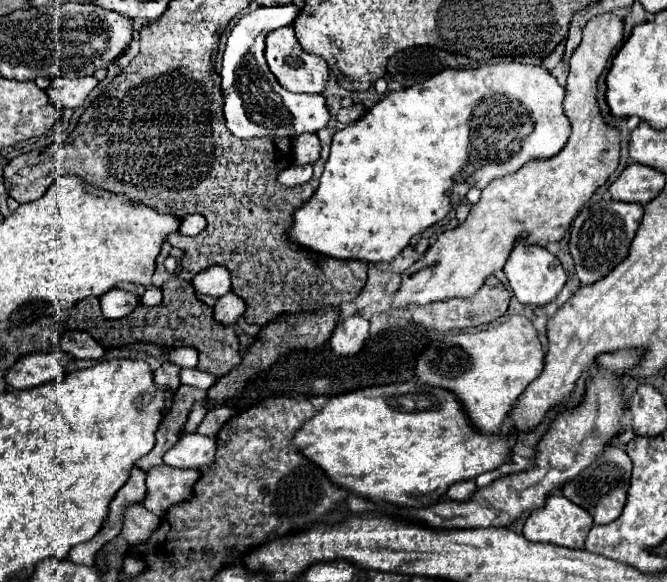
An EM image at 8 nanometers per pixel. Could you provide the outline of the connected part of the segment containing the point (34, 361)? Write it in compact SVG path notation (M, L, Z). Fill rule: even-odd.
M60 352L24 356L12 368L6 370L4 380L14 390L28 390L44 382L60 380L62 378L60 356L62 356Z

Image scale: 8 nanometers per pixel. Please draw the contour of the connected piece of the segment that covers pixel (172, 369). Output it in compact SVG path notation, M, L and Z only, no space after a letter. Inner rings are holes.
M164 362L156 372L154 372L154 382L160 388L168 388L168 390L176 390L180 386L180 366L172 364L172 362Z

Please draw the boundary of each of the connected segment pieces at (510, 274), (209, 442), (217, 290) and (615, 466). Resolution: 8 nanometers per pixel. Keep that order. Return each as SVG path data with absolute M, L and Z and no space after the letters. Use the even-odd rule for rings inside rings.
M524 244L516 246L510 252L510 258L504 266L504 274L510 282L514 296L518 298L518 302L534 304L534 306L544 306L548 302L552 302L566 282L566 274L560 266L560 260L542 246L524 246Z
M198 432L182 434L180 440L164 454L164 464L176 468L200 468L214 460L216 440Z
M212 266L198 272L192 282L200 294L210 294L218 298L230 292L230 272L220 266Z
M606 448L602 460L598 460L596 464L588 466L580 476L576 476L576 480L568 482L562 488L562 494L578 504L580 508L588 510L594 518L594 524L608 524L612 520L616 520L624 508L626 502L626 490L630 486L630 472L632 472L632 462L628 458L628 454L620 448Z

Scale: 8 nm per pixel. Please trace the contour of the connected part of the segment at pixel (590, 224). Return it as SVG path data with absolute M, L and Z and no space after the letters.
M598 200L586 206L570 228L570 254L576 264L576 276L582 286L594 284L602 280L608 272L612 272L630 252L630 244L636 236L636 230L642 222L644 206L630 202L614 202L614 200Z

